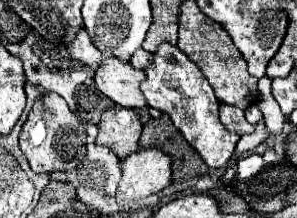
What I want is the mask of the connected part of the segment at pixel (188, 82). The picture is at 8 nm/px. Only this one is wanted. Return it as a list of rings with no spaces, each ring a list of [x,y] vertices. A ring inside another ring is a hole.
[[[162,43],[162,47],[152,53],[150,67],[146,69],[146,81],[140,85],[140,91],[144,93],[148,107],[158,109],[172,119],[174,127],[198,151],[206,165],[222,167],[226,161],[230,161],[230,155],[234,155],[234,147],[240,137],[220,123],[214,89],[200,73],[198,65],[192,63],[176,45]]]

